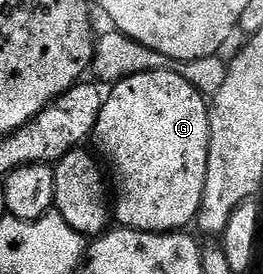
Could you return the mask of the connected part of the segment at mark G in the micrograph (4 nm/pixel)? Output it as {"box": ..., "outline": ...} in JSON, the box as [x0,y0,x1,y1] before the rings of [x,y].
{"box":[95,67,211,232],"outline":[[[168,67],[153,72],[137,73],[114,83],[109,89],[109,97],[103,106],[103,114],[99,114],[95,140],[105,147],[111,163],[117,167],[121,175],[121,197],[116,197],[117,212],[115,208],[116,223],[122,228],[142,228],[144,232],[175,232],[188,229],[194,223],[201,209],[207,186],[207,168],[209,166],[209,143],[211,142],[211,126],[209,125],[209,104],[203,93],[187,79],[180,71],[171,72]]]}

